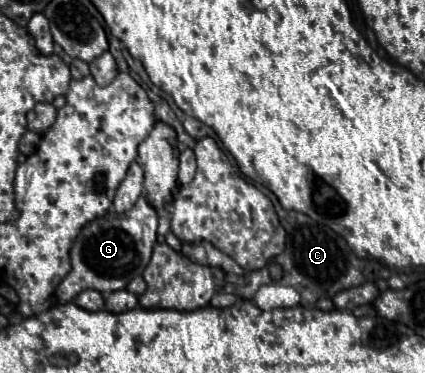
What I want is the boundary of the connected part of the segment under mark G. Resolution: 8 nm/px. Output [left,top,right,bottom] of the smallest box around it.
[55,193,157,303]

